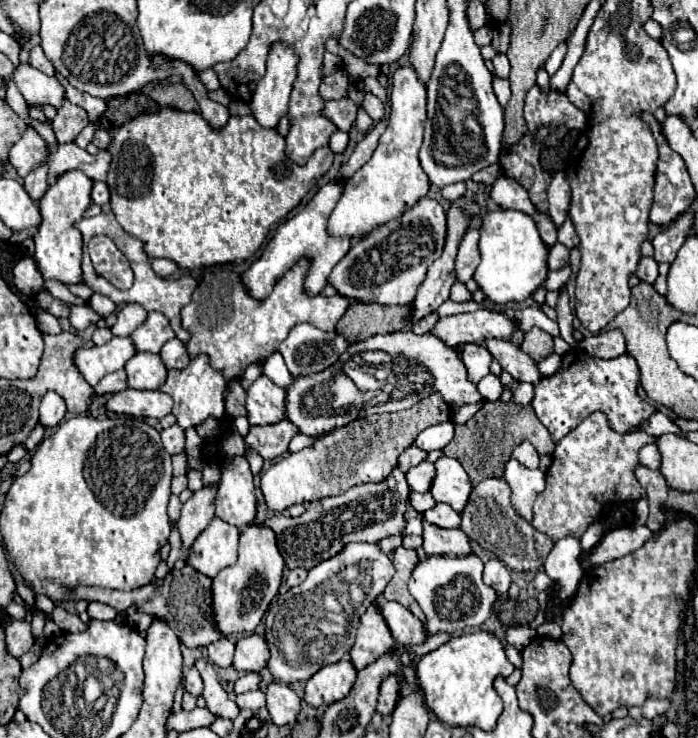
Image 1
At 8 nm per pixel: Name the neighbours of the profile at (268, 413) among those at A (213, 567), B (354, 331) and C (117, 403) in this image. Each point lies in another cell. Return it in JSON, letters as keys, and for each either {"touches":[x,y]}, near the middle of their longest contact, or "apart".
{"A":"apart","B":"apart","C":"apart"}

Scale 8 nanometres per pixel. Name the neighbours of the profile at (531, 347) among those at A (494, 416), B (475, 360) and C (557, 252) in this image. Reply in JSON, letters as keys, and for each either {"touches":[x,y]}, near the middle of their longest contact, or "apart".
{"A":"apart","B":"apart","C":"apart"}

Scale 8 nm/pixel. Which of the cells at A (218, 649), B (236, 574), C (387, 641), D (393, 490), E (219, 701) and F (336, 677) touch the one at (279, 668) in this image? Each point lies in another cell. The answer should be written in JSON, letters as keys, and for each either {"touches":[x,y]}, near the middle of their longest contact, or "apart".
{"A":"apart","B":{"touches":[269,605]},"C":{"touches":[358,625]},"D":{"touches":[341,551]},"E":"apart","F":{"touches":[322,667]}}

